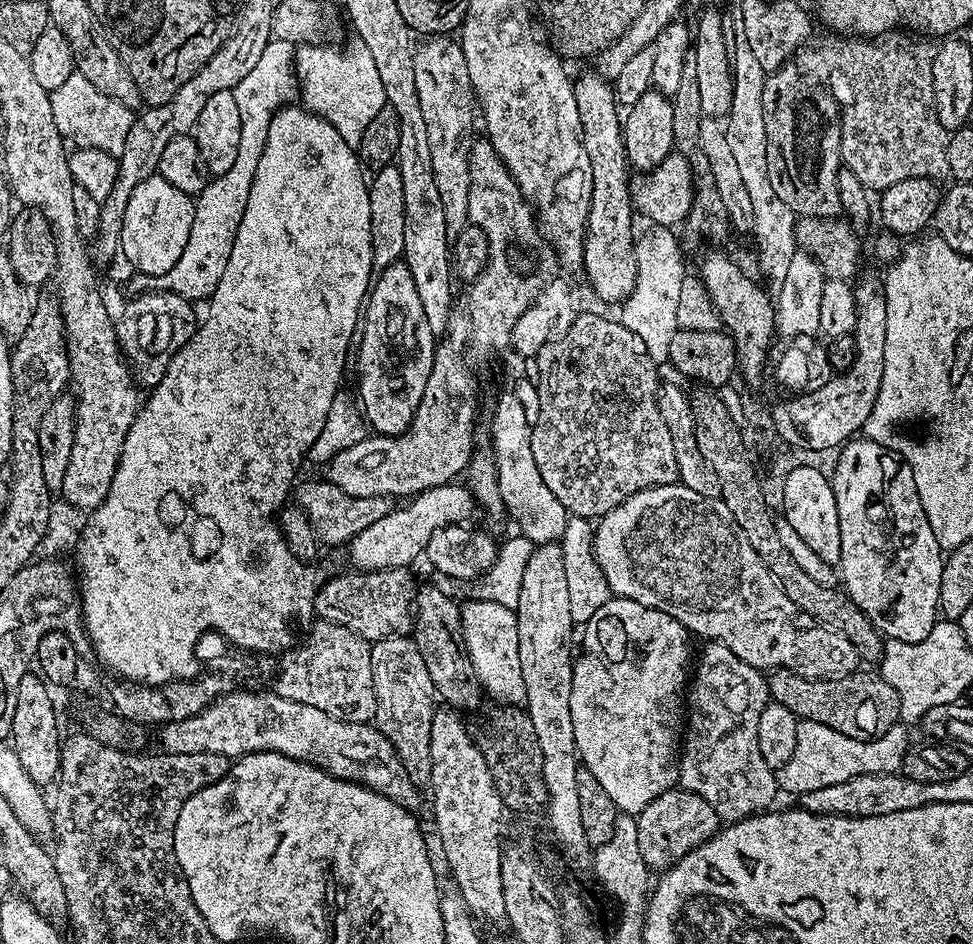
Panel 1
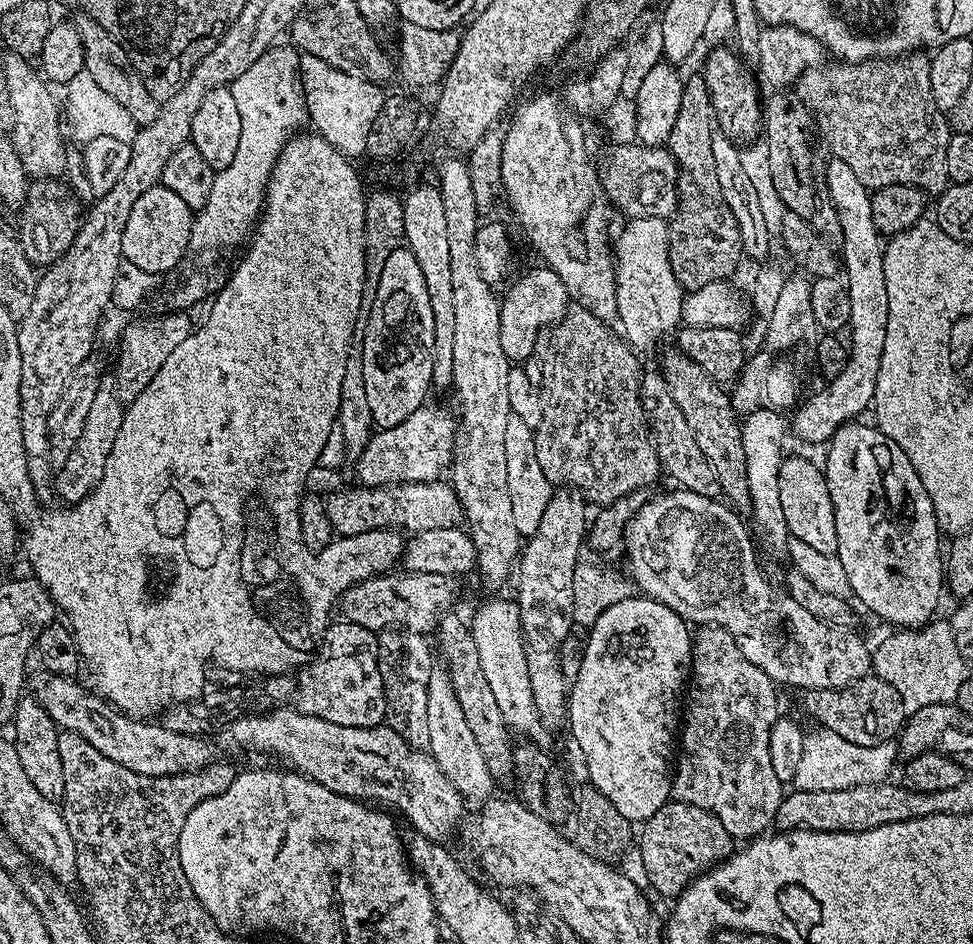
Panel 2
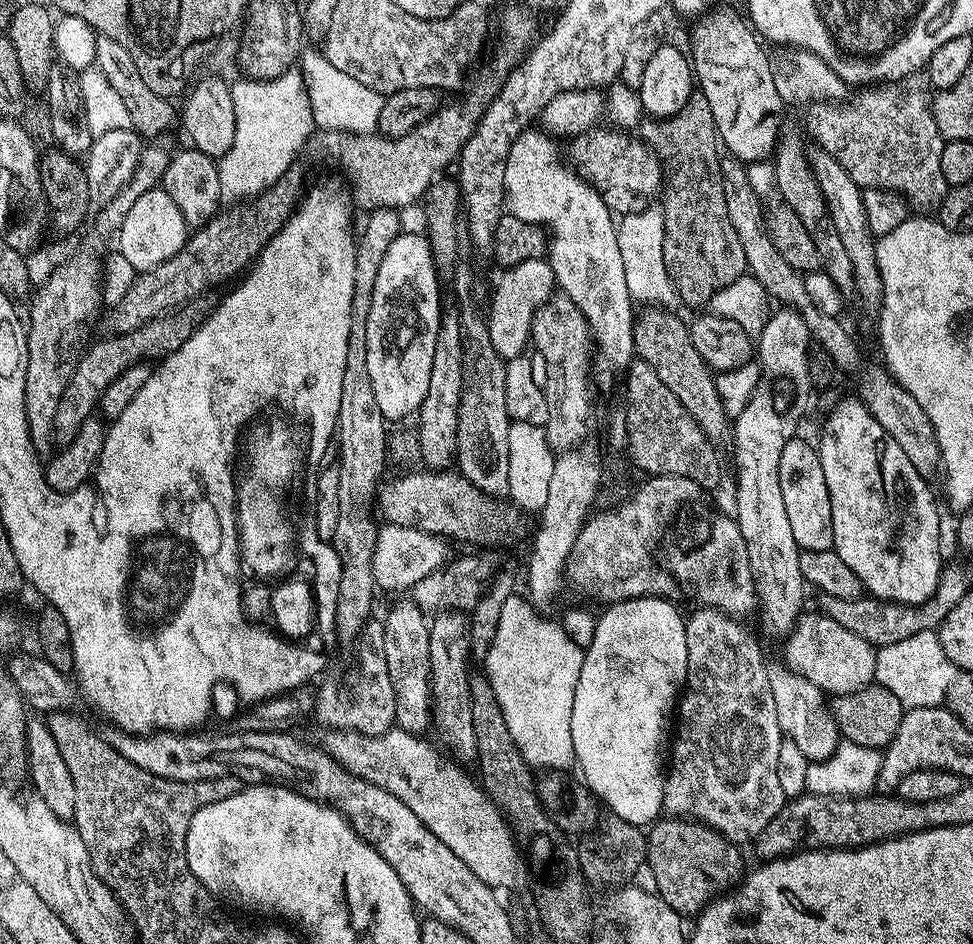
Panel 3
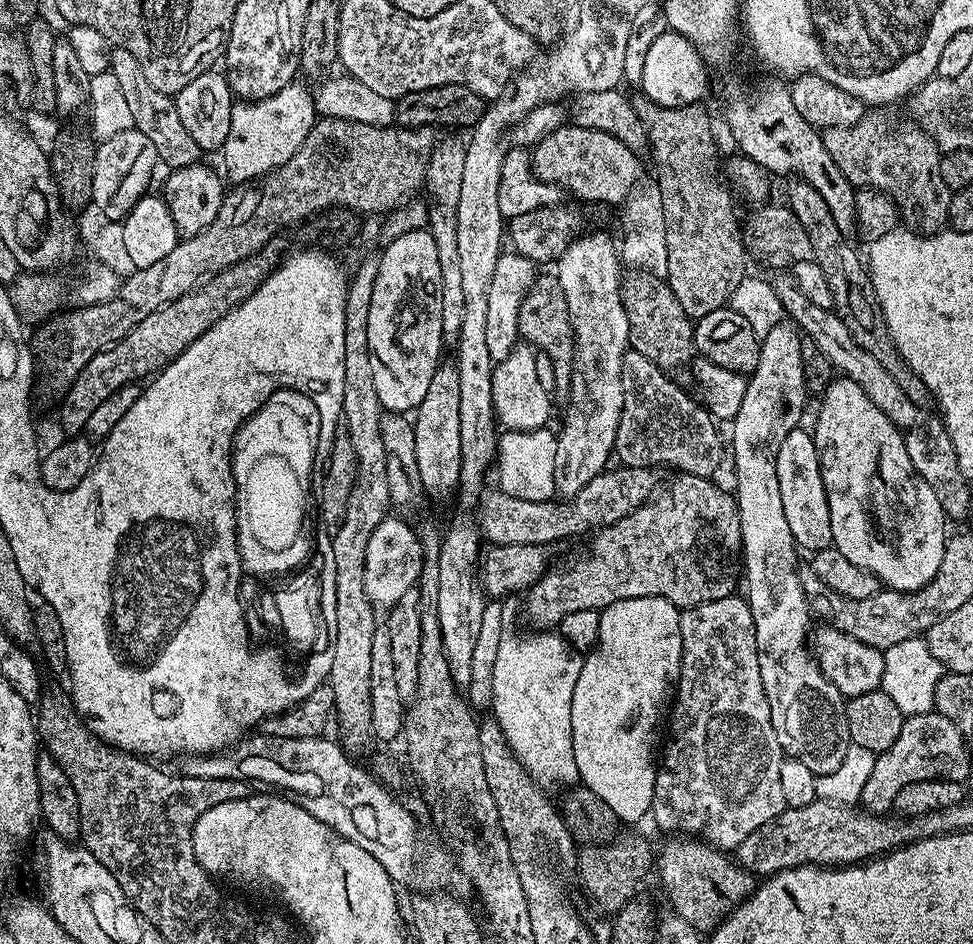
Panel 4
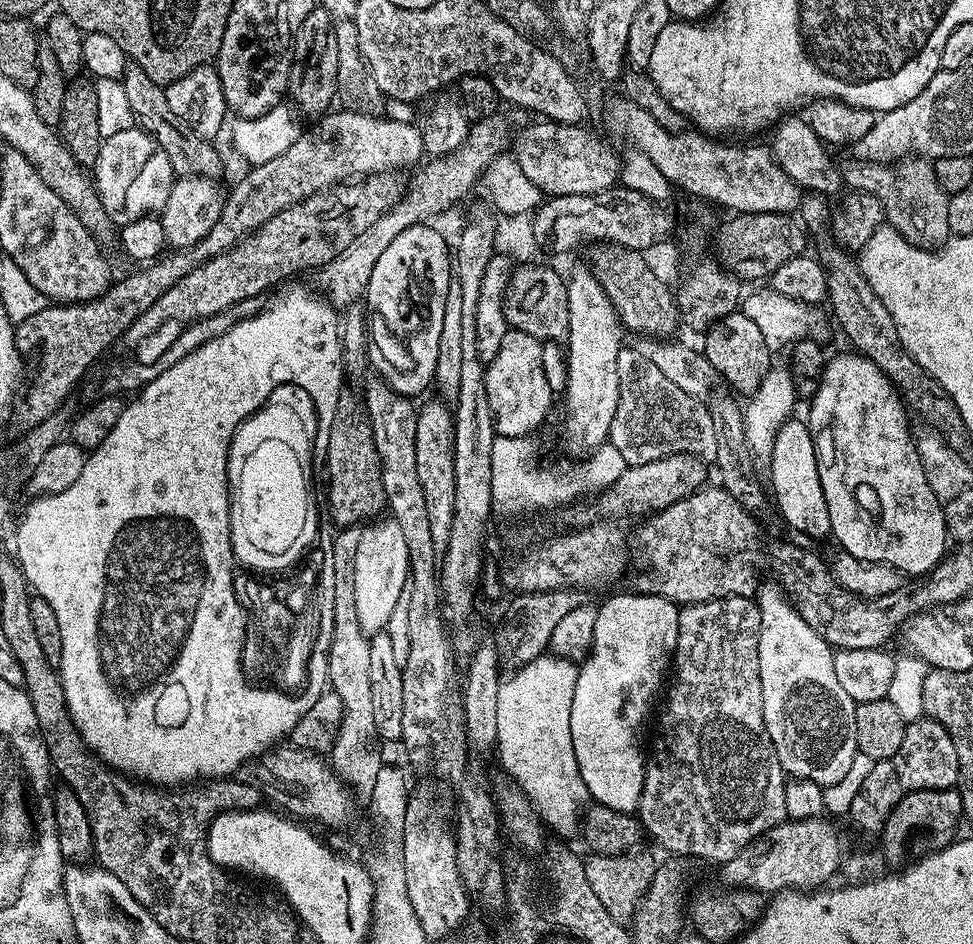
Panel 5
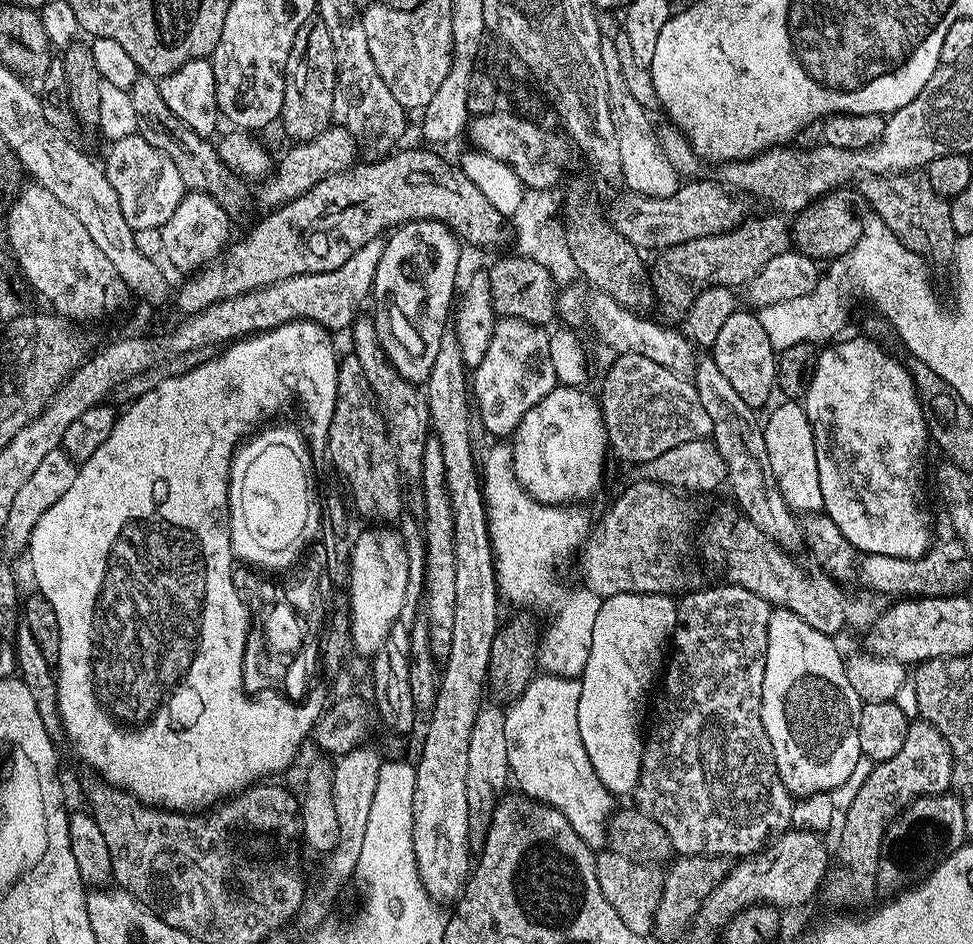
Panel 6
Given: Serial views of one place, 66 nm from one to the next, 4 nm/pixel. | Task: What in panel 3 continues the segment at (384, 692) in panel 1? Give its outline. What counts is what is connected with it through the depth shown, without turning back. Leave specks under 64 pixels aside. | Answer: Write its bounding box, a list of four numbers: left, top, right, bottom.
[383,598,432,735]

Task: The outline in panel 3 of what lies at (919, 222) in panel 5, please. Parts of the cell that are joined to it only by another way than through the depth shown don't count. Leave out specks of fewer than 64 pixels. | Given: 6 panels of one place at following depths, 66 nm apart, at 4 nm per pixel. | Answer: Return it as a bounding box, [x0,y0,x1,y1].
[808,71,949,213]

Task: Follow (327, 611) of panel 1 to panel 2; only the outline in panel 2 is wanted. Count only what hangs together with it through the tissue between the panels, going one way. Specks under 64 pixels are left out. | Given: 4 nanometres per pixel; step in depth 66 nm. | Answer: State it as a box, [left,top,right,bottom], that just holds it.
[339,571,461,636]

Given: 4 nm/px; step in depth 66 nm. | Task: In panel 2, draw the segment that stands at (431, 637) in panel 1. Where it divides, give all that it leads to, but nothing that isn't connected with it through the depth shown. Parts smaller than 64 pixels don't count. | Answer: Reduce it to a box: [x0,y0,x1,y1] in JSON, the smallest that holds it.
[436,612,514,781]

